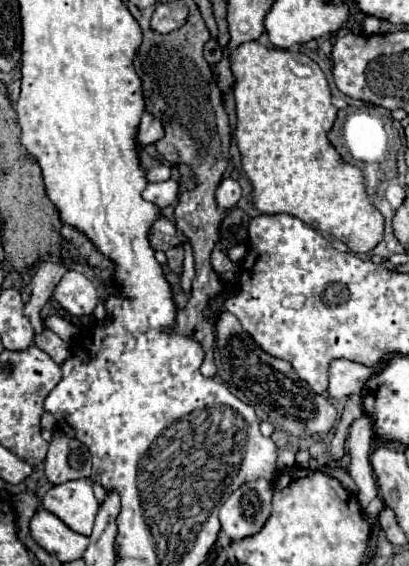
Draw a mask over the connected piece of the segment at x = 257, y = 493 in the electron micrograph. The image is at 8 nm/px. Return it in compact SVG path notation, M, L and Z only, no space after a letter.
M252 481L236 489L220 507L222 531L230 541L256 535L270 517L274 487L270 481Z

